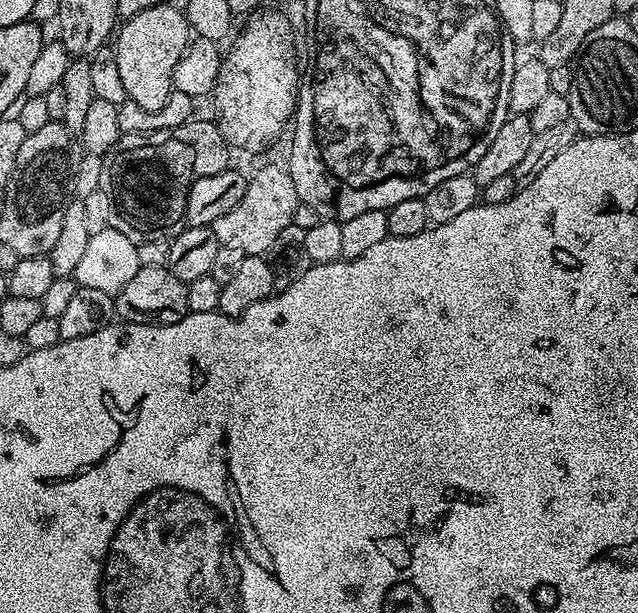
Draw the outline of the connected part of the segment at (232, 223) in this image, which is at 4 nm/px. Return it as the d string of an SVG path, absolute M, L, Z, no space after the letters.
M268 164L251 173L246 194L242 194L238 206L222 214L210 227L221 248L230 246L233 250L242 250L246 256L264 256L276 248L278 234L293 223L294 210L299 204L298 190L294 190L287 167Z

